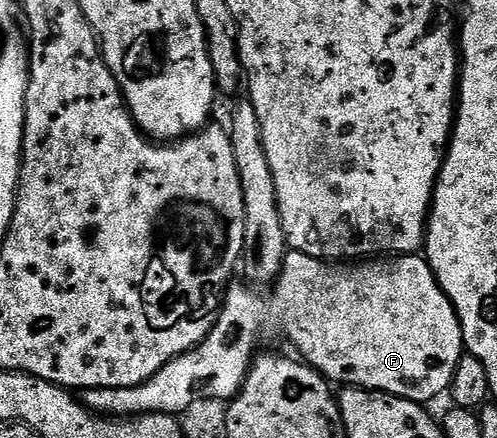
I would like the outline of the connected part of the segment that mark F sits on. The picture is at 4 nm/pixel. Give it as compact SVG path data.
M291 250L286 253L273 285L275 289L266 300L261 293L238 282L232 283L209 334L196 348L161 366L161 370L143 384L132 388L89 388L82 393L81 402L89 411L106 418L150 412L182 414L194 400L230 402L239 395L243 379L253 363L254 348L263 340L263 332L267 336L283 335L299 351L297 356L302 363L311 365L320 376L339 386L367 388L421 405L450 389L457 362L465 355L463 335L455 308L422 255L399 254L394 258L367 258L362 262L328 262Z

